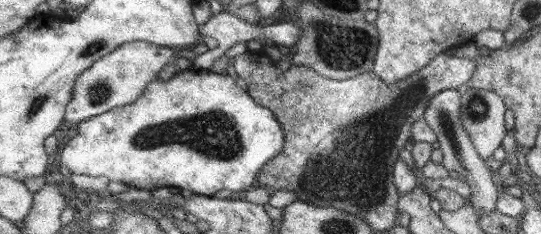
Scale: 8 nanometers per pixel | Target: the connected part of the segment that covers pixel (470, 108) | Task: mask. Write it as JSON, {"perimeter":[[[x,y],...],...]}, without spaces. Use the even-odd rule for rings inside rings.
{"perimeter":[[[468,87],[463,93],[460,118],[479,155],[486,159],[500,146],[504,129],[503,99],[488,90]]]}

